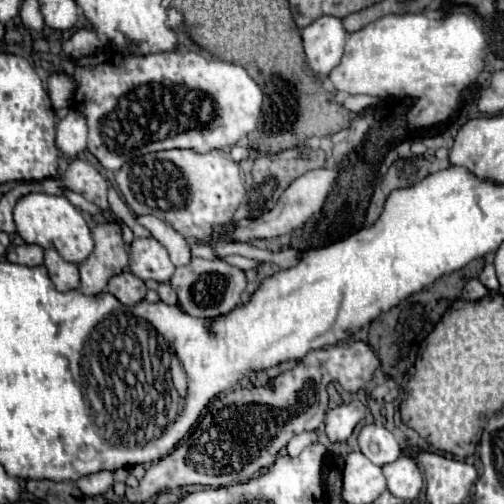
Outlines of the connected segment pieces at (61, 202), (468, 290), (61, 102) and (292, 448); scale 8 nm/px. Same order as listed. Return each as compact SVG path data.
M30 193L22 199L18 199L18 203L14 207L14 221L16 221L18 235L26 243L36 243L42 249L56 247L58 253L70 263L80 265L94 249L94 237L92 237L92 231L90 231L86 219L66 197Z
M470 279L462 289L462 299L468 299L468 301L478 301L486 295L488 295L488 289L478 279Z
M66 73L50 75L50 79L48 79L48 95L52 99L54 109L70 107L72 95L74 95L74 87L76 87L76 83Z
M305 431L298 435L295 435L287 444L286 450L289 456L298 456L301 451L311 443L317 441L318 436L316 432Z

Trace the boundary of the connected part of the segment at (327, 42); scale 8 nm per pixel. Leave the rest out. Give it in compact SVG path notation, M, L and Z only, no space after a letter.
M326 15L304 27L300 33L310 71L316 75L328 75L340 63L344 51L346 31L342 21Z

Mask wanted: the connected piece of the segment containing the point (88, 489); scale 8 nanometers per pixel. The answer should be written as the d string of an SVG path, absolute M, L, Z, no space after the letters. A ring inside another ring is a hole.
M100 471L94 475L80 477L74 485L84 493L84 495L106 495L108 489L112 489L114 475L110 471Z

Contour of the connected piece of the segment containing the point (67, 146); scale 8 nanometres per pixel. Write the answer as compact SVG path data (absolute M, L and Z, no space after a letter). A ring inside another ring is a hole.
M70 109L70 113L58 123L56 127L56 147L66 155L66 157L76 157L86 149L88 143L88 129L84 117Z

